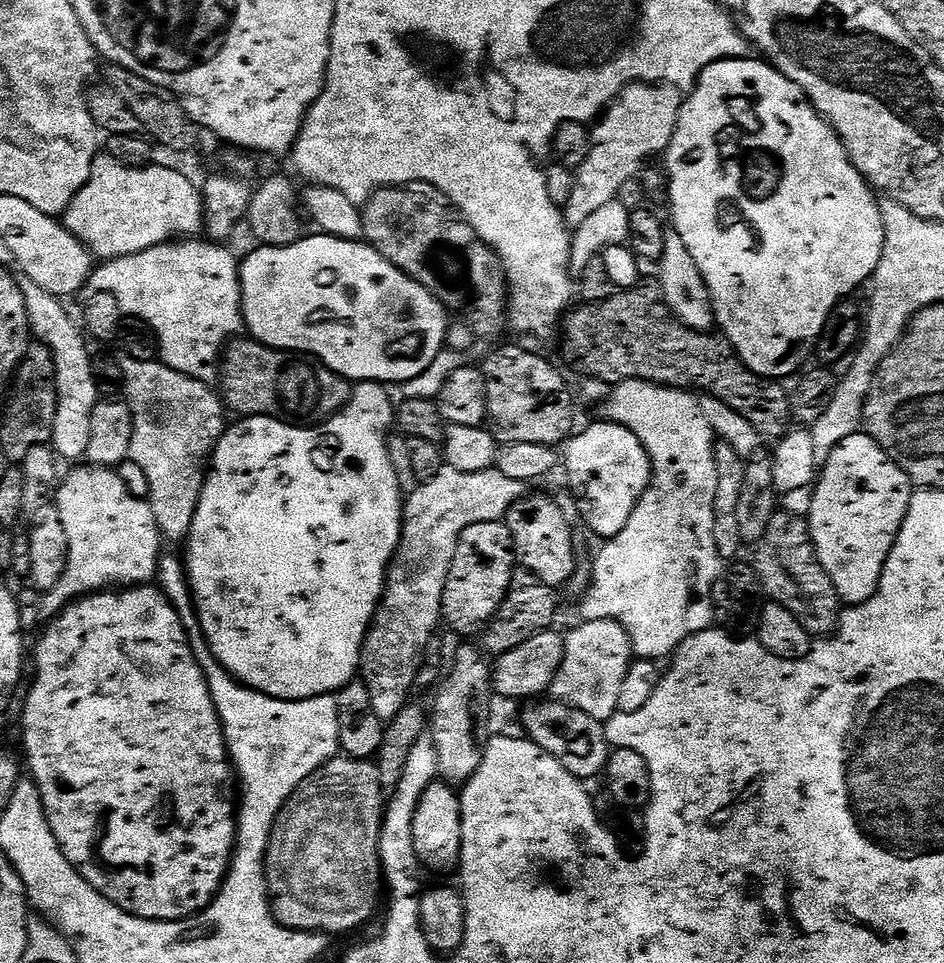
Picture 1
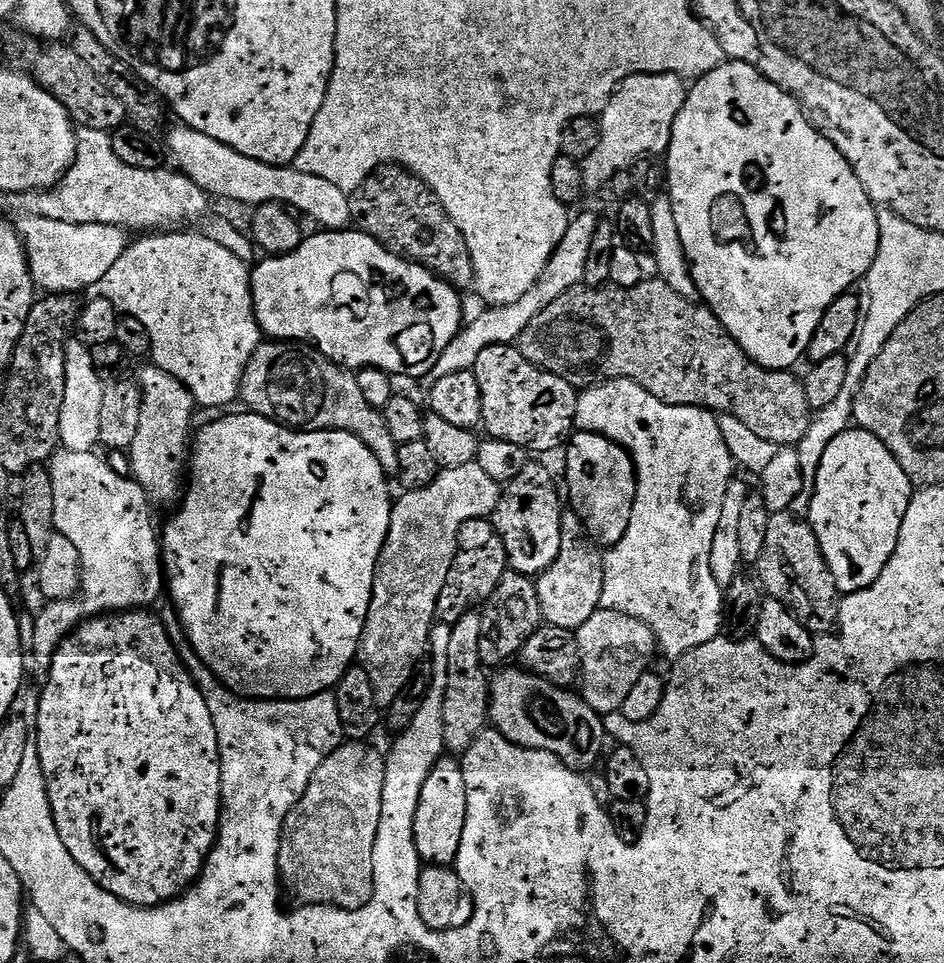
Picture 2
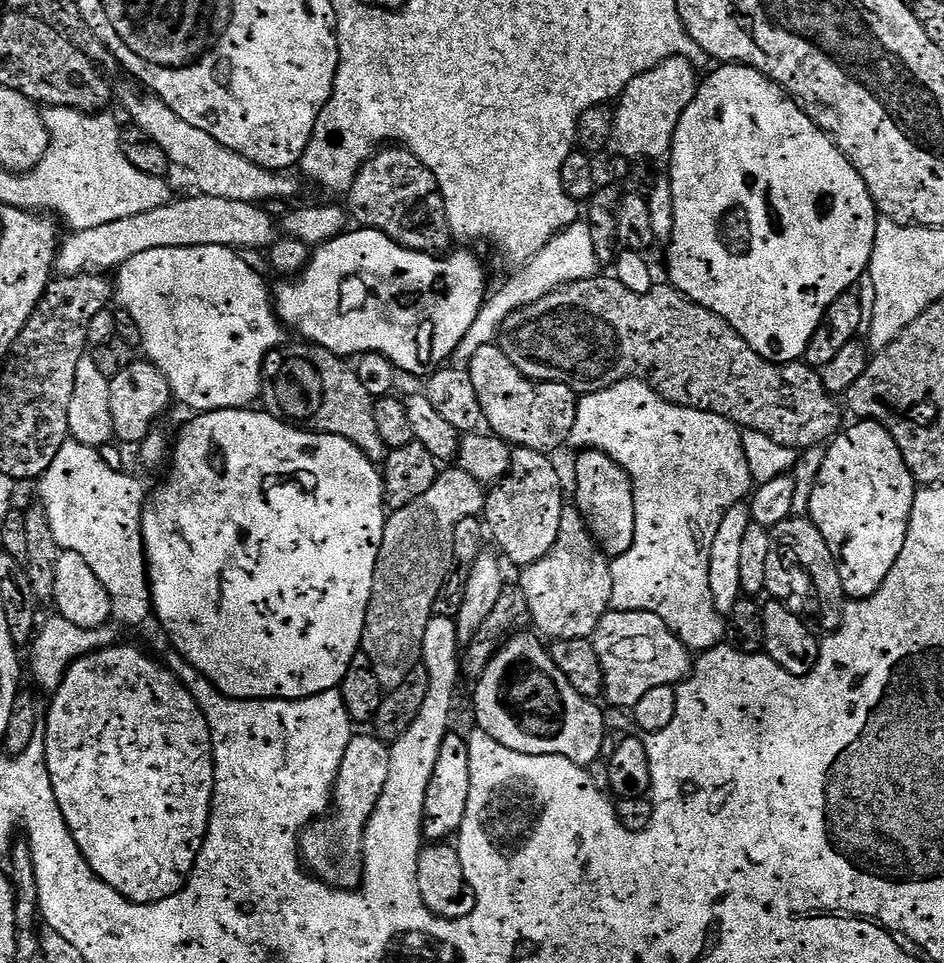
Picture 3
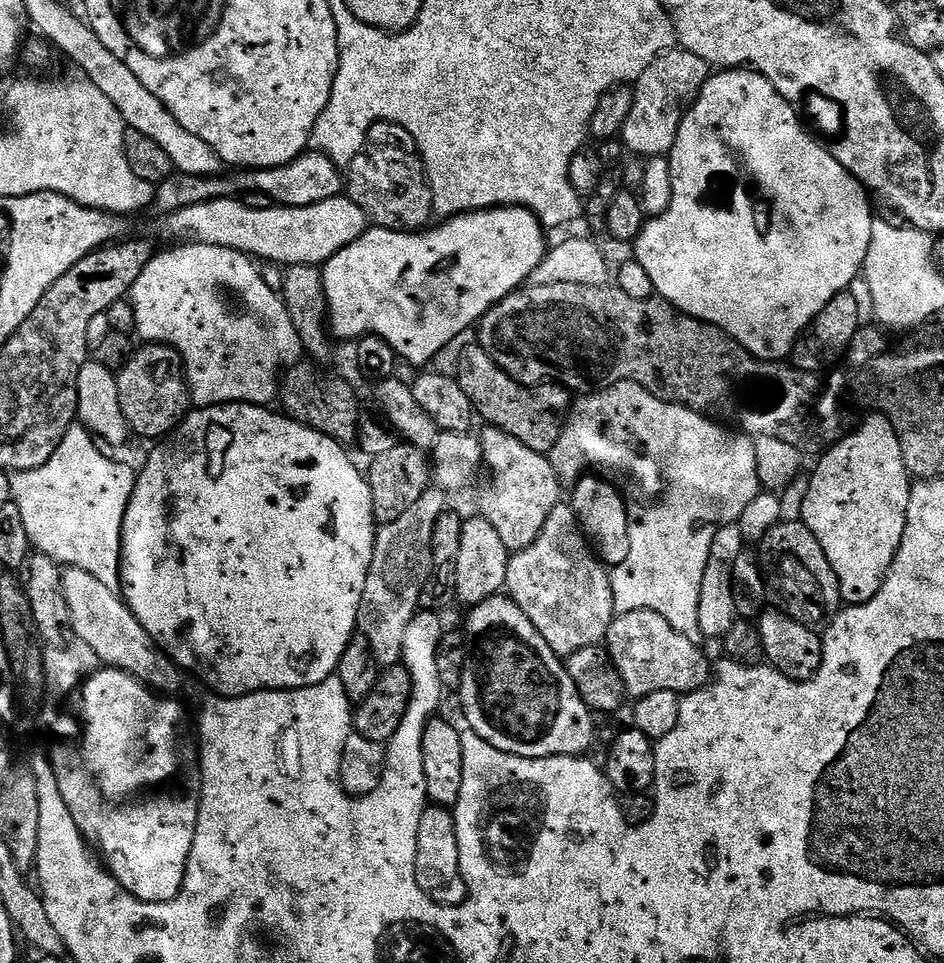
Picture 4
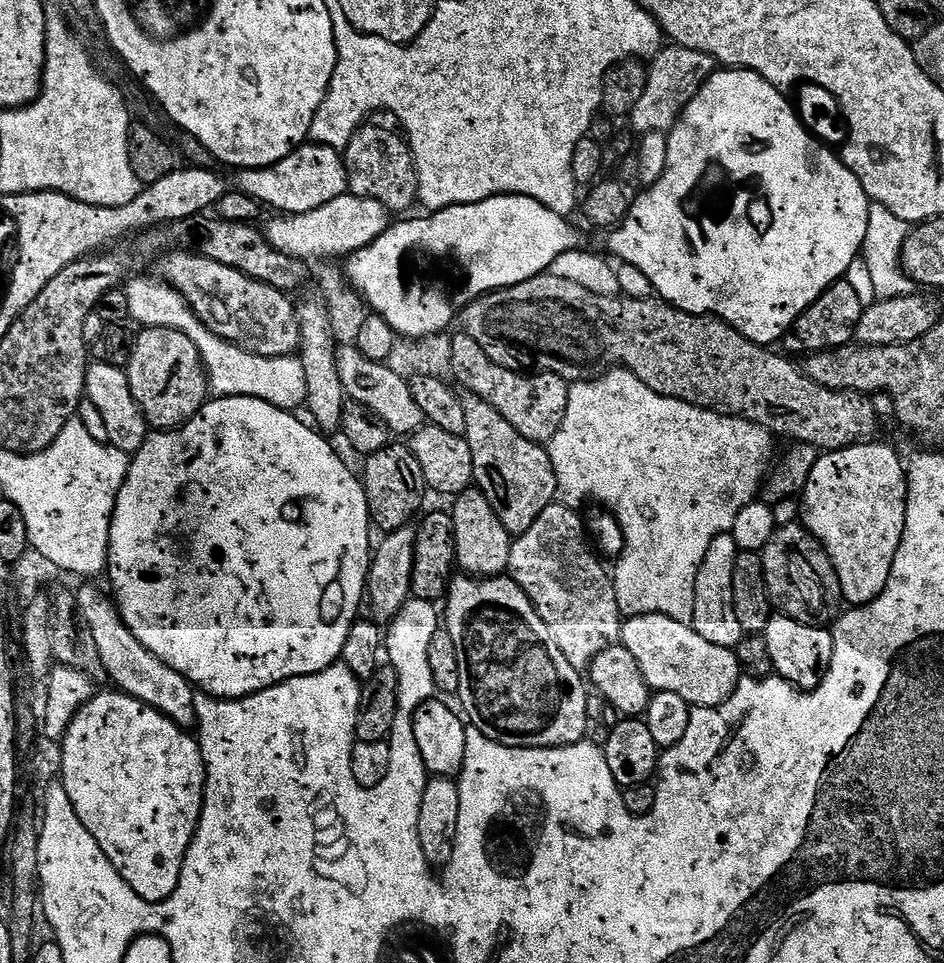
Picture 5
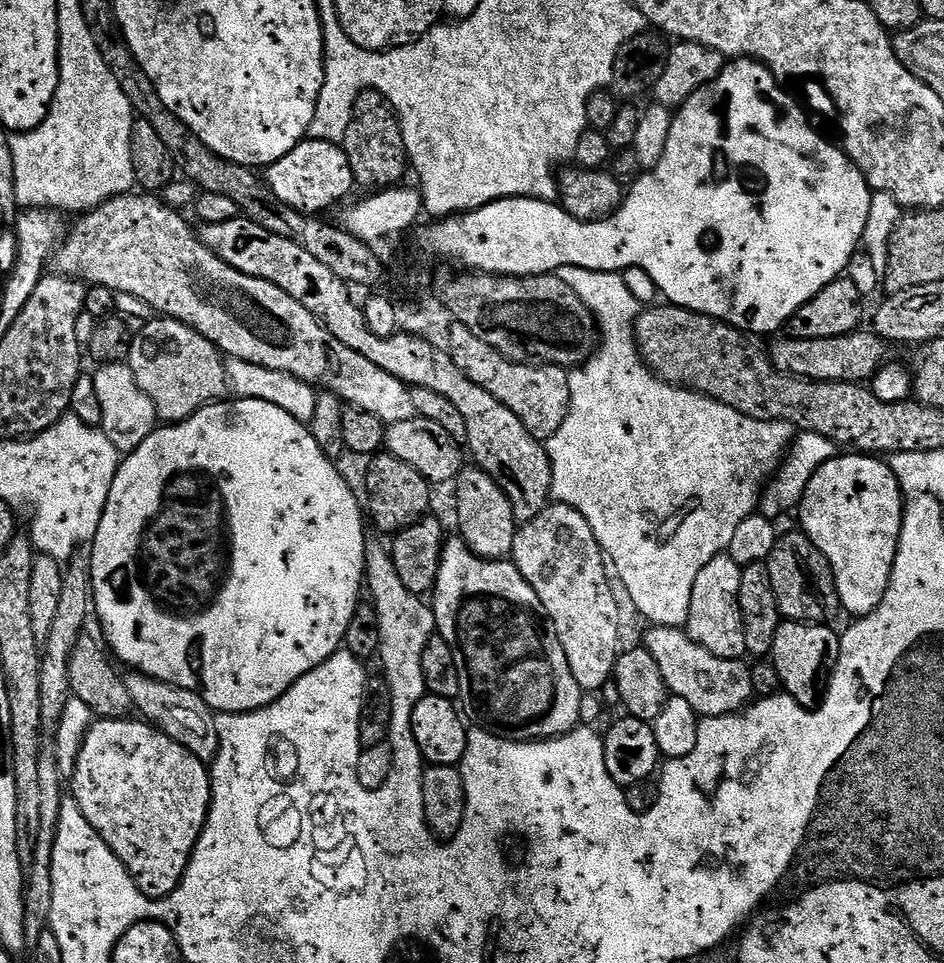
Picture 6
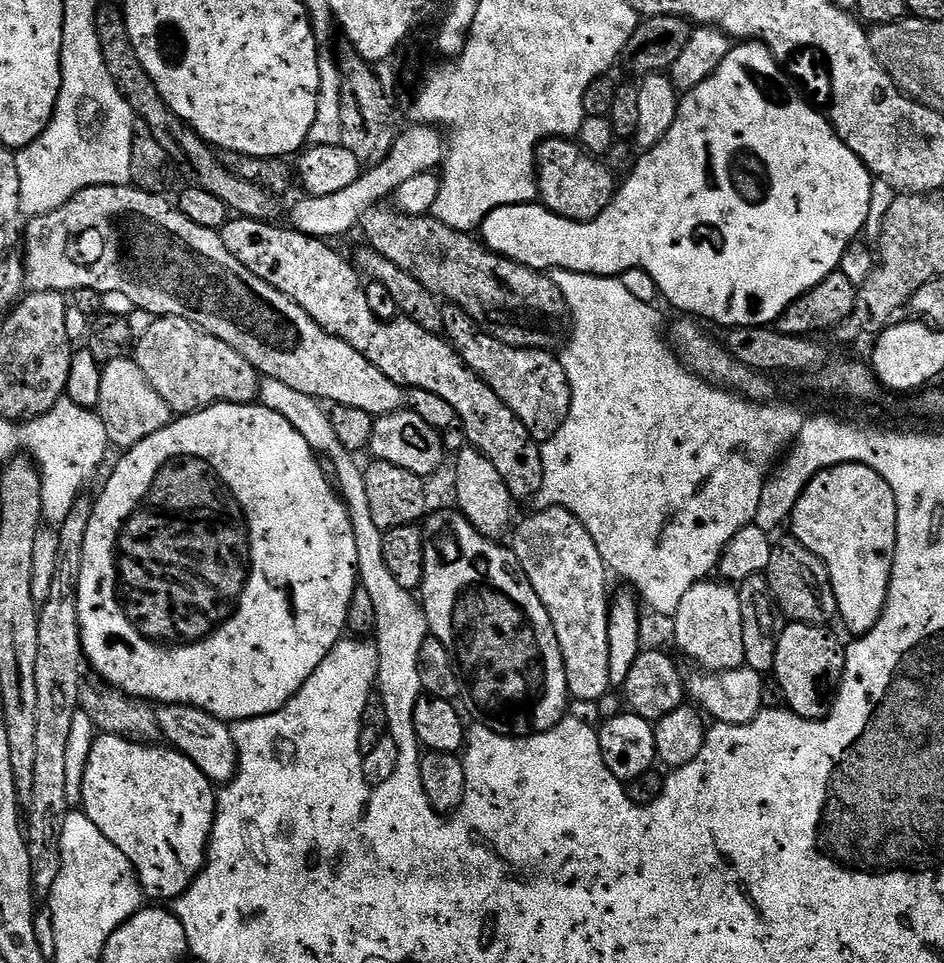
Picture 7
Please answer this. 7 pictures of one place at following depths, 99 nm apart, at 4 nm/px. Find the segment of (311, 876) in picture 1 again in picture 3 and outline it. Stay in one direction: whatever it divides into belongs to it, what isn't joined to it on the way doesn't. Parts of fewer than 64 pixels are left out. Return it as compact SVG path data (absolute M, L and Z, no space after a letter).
M353 735L349 739L346 750L340 753L340 769L332 790L330 811L323 818L313 820L298 837L305 869L317 880L345 890L355 889L361 883L364 830L390 774L392 754L389 745L377 740L375 735L367 735Z

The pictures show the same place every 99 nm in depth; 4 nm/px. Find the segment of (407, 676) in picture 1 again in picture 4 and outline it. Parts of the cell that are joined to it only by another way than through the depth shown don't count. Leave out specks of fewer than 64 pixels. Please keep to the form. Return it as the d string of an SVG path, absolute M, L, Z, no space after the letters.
M429 487L422 498L402 514L402 518L379 525L356 626L359 635L370 642L370 650L374 650L374 658L381 669L393 668L403 661L406 630L410 630L410 622L417 619L421 611L429 587L428 579L432 576L432 568L437 567L434 551L436 527L449 507L447 499L449 497L439 487Z

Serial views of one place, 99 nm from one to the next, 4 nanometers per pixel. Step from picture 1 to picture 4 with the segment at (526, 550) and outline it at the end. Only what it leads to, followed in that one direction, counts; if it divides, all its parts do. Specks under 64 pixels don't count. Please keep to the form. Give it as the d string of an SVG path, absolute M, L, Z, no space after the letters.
M488 426L485 429L485 432L479 433L480 445L484 451L483 471L486 473L486 480L488 476L488 485L484 488L482 514L494 526L494 530L498 530L498 534L502 538L502 546L506 546L509 554L521 552L542 534L542 530L550 518L550 510L554 510L554 506L561 503L562 481L557 476L551 459L545 453L530 450L530 446L518 442L518 438L506 434L500 428Z

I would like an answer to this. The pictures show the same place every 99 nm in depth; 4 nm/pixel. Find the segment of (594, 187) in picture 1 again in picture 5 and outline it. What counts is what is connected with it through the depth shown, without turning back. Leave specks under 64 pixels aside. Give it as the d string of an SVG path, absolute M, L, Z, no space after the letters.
M679 46L661 47L648 64L646 94L642 94L638 106L634 106L630 117L633 128L631 131L636 134L671 132L688 103L694 98L694 94L698 94L698 90L712 77L717 68L718 65L712 56L702 54L702 50L690 50Z

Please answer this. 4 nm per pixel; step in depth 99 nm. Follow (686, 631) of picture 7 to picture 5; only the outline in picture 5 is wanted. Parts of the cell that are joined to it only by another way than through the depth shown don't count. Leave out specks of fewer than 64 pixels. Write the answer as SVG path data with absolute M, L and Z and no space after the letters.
M731 534L714 538L710 542L710 550L706 550L706 558L696 575L694 586L694 618L692 629L706 642L714 642L714 646L726 646L733 650L739 649L739 644L746 640L746 633L738 623L738 614L734 614L734 562L737 546Z

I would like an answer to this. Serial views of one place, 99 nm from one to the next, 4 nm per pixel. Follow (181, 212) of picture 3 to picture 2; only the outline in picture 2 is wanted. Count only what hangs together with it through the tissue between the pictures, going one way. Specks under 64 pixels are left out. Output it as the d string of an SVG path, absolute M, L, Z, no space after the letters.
M27 214L19 217L18 231L24 242L24 252L28 255L28 268L32 272L32 283L36 285L37 289L48 294L80 294L83 288L91 289L102 278L106 278L110 266L114 266L114 262L118 262L118 258L122 258L122 254L128 249L130 243L129 233L118 226L71 224Z

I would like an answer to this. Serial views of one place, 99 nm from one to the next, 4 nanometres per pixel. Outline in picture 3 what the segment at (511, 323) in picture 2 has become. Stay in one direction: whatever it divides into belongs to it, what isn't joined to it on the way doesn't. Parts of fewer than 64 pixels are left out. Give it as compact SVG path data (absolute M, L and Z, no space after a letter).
M577 222L570 227L564 228L534 258L530 258L527 264L523 265L496 293L489 295L484 304L478 310L478 318L474 318L474 326L466 330L466 338L458 342L454 350L451 363L456 366L467 366L470 358L474 358L475 351L481 346L493 343L500 331L500 323L510 314L538 302L538 298L546 298L554 290L558 290L567 284L591 280L597 275L598 265L594 254L593 239L591 237L591 226L587 222Z

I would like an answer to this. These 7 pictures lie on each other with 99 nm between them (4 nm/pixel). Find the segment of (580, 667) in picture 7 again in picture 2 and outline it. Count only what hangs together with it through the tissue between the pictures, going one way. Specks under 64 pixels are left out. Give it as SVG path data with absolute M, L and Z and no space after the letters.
M573 510L561 511L562 546L558 558L545 572L535 577L538 598L541 602L543 623L553 628L576 632L595 612L600 611L602 586L604 585L605 553L589 536L583 520Z

